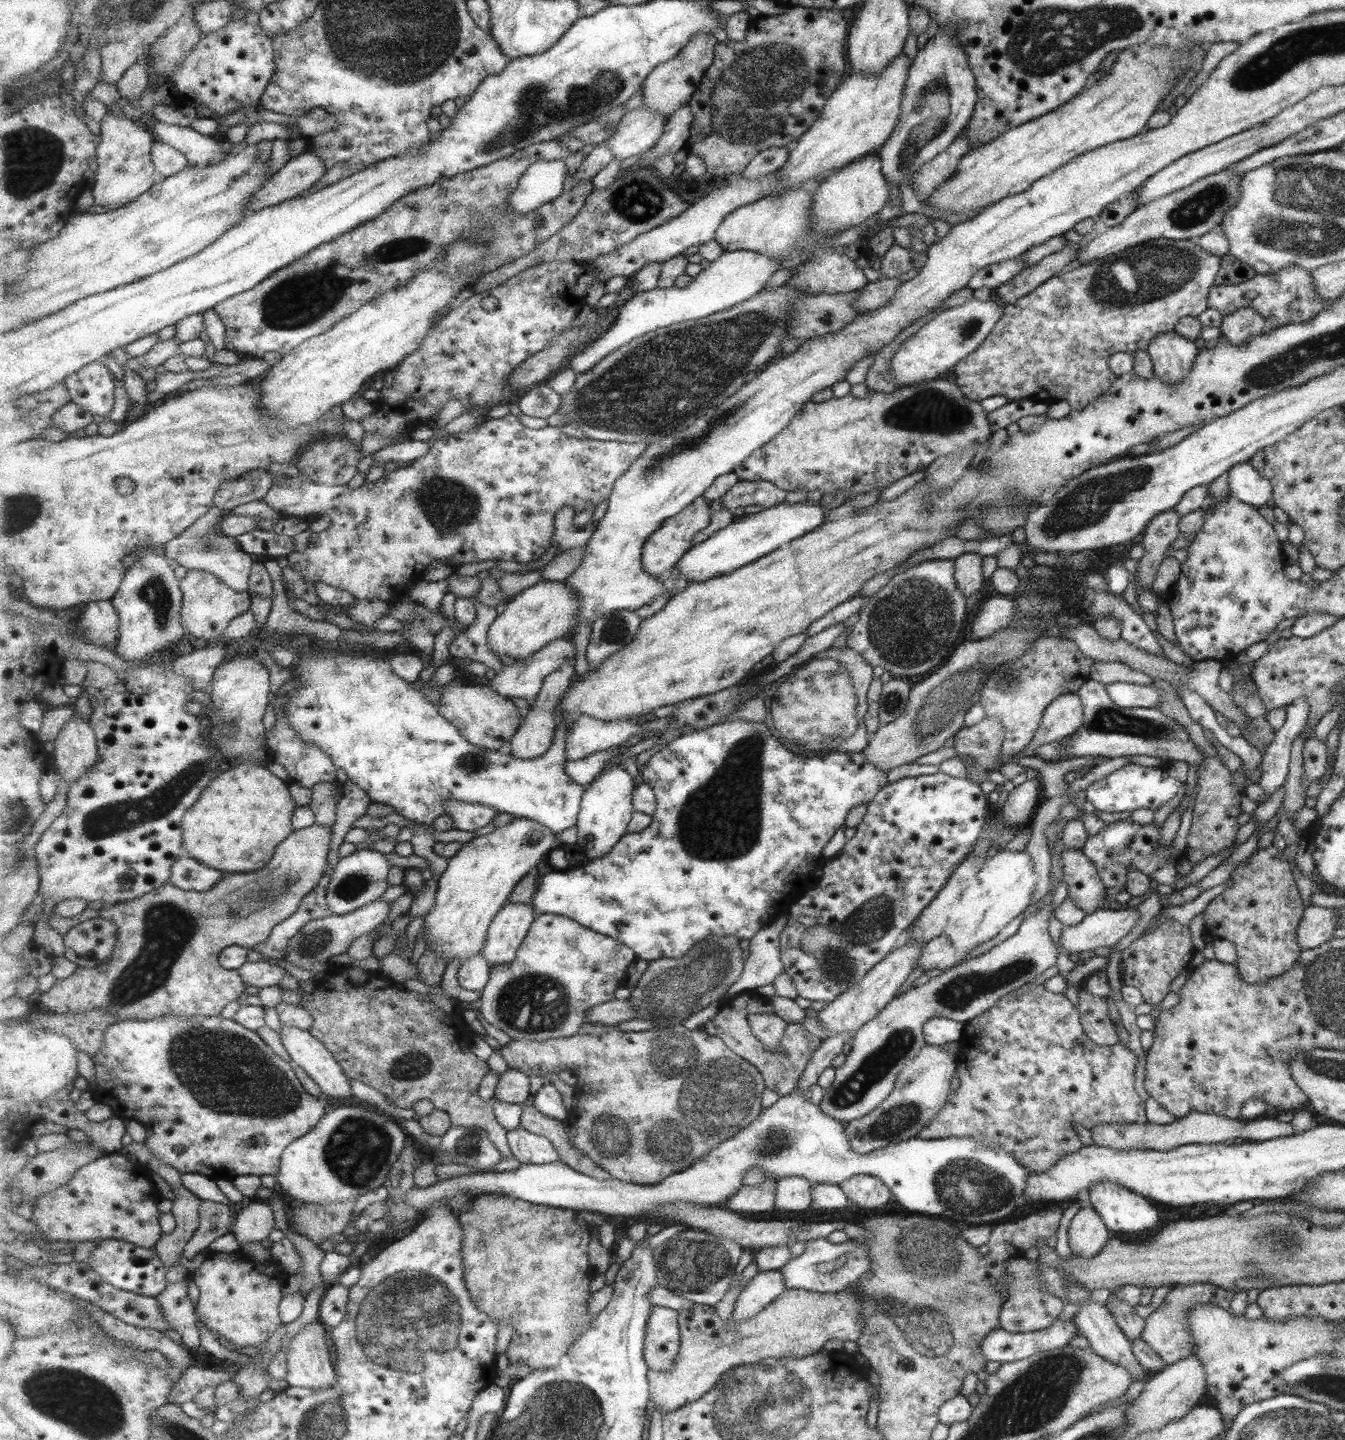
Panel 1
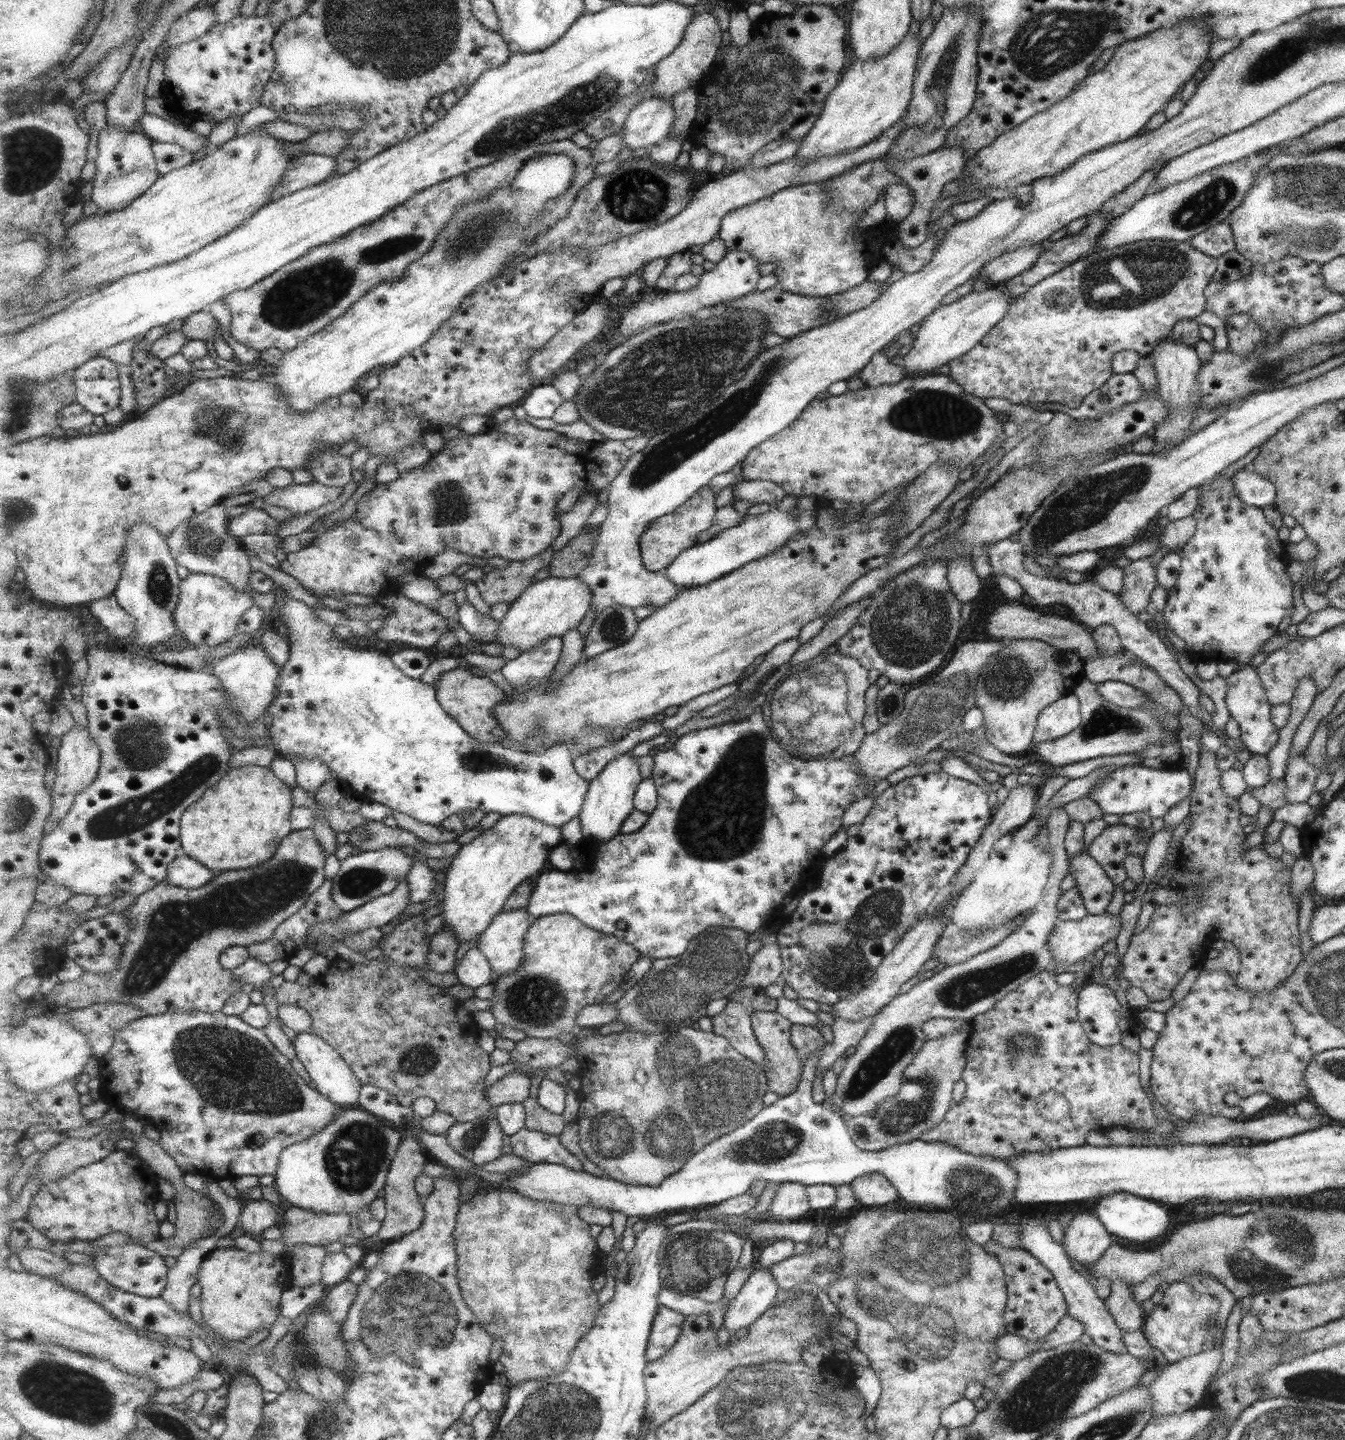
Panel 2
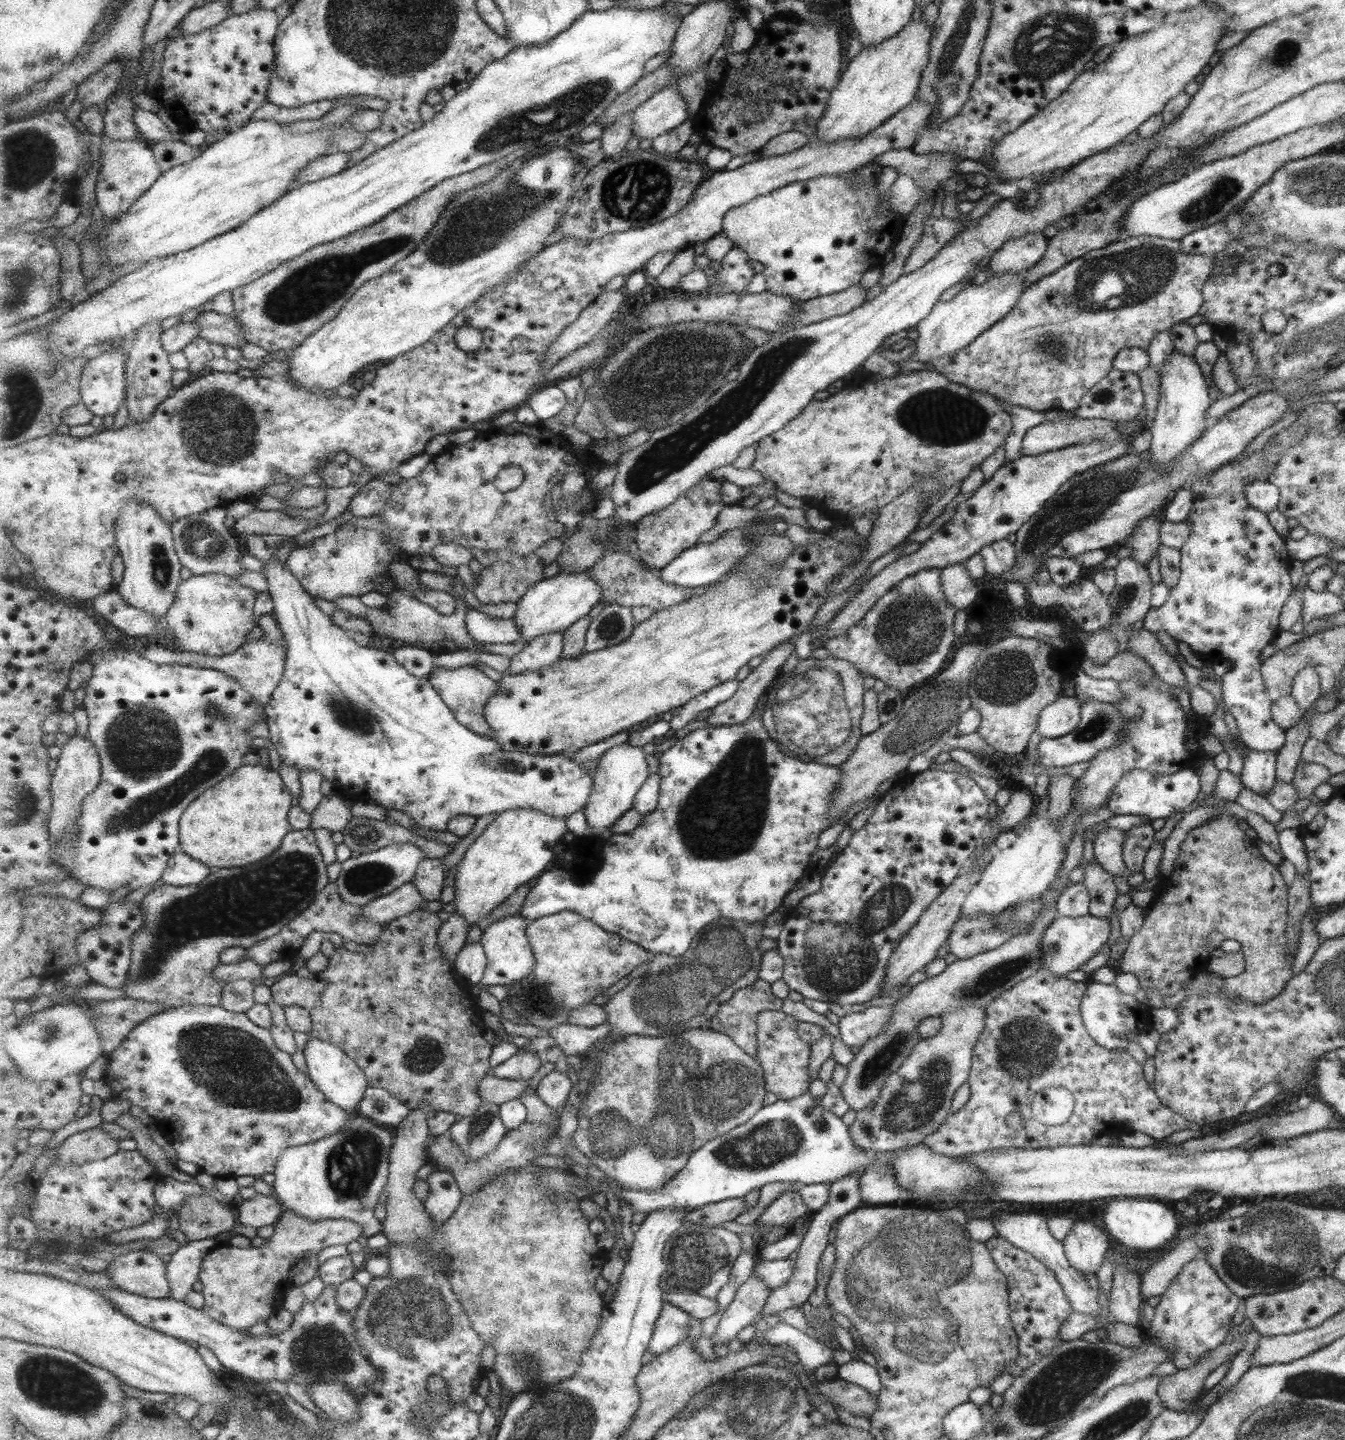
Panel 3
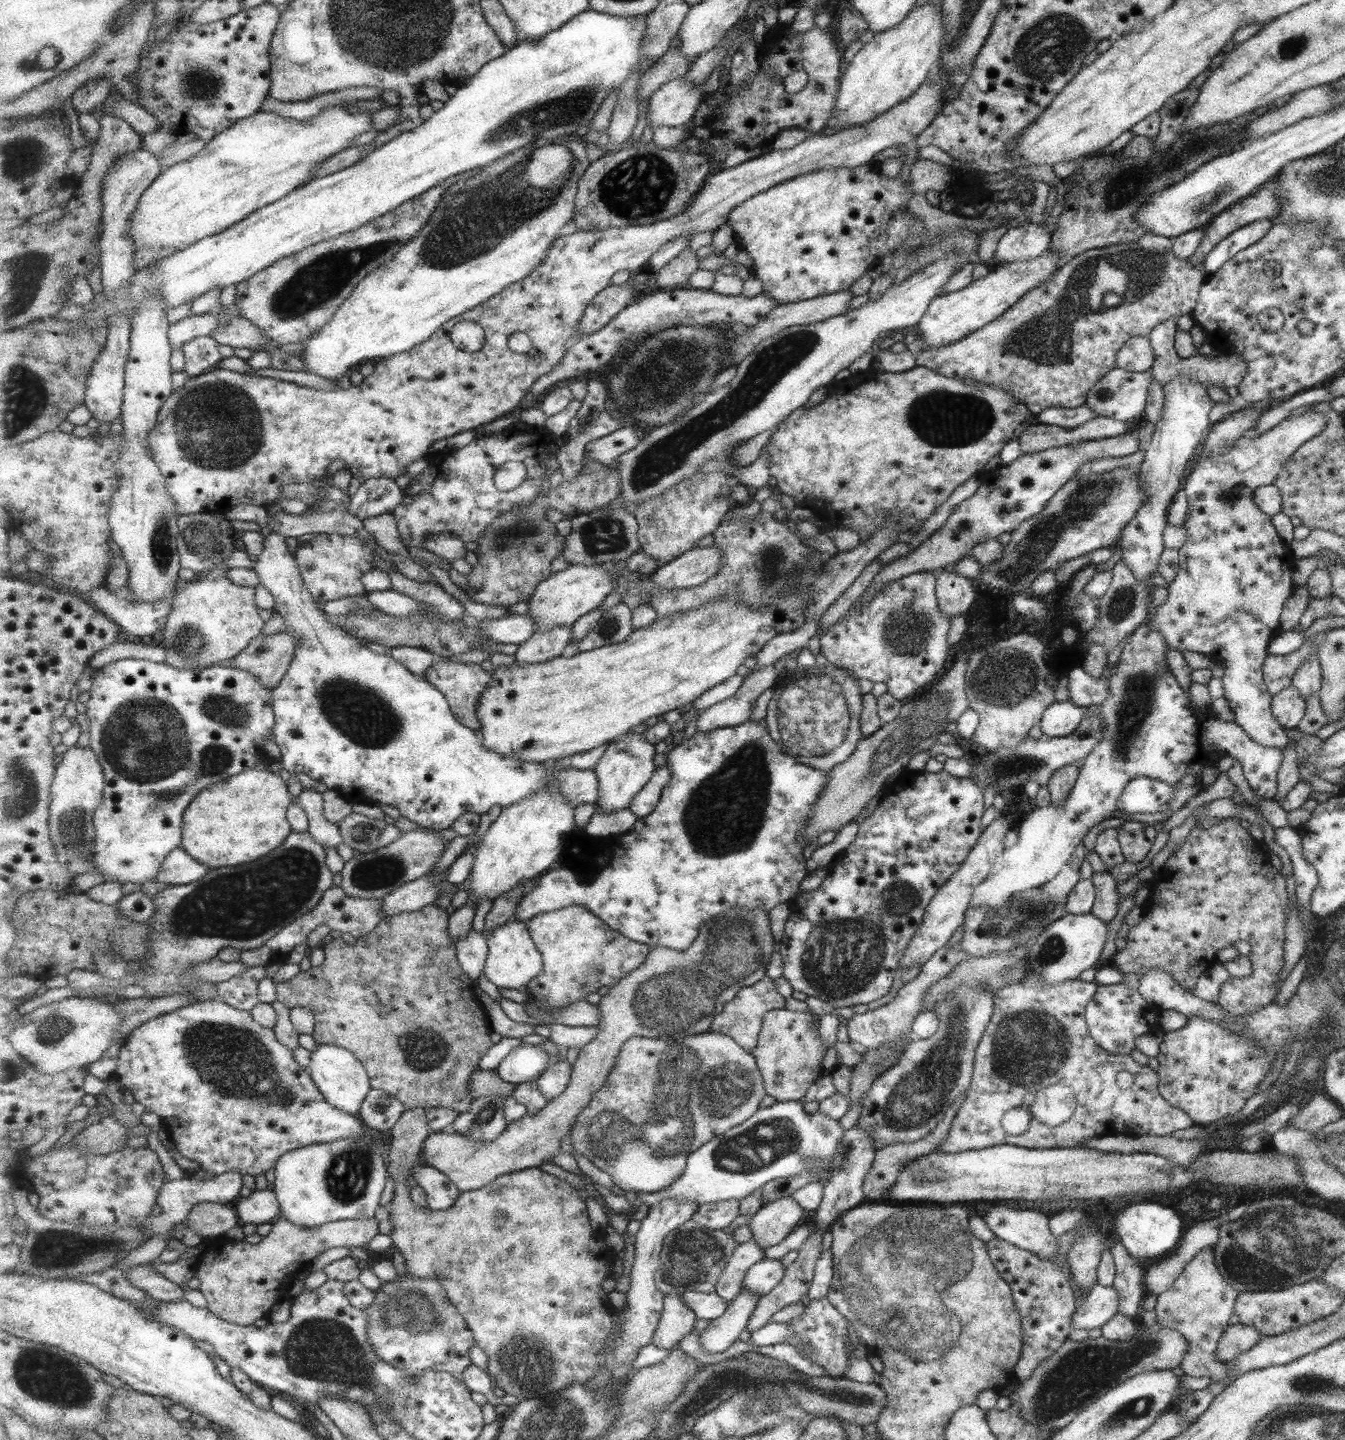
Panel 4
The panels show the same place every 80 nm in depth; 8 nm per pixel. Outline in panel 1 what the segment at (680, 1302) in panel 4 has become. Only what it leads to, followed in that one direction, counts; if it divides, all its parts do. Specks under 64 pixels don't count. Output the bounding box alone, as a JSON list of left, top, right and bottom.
[645,1306,681,1372]

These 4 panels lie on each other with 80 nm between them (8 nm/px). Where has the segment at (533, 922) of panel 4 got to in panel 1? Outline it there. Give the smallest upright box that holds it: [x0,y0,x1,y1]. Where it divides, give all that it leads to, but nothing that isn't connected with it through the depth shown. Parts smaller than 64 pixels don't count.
[479,914,638,1041]

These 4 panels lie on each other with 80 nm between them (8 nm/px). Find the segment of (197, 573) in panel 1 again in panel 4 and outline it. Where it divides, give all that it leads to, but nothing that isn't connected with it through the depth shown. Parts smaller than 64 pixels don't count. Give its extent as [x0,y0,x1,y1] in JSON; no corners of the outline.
[164,567,265,669]

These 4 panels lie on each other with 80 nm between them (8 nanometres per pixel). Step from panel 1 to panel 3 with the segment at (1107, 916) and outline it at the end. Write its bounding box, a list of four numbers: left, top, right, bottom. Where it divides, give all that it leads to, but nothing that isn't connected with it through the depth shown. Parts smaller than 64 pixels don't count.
[1040,914,1109,977]

